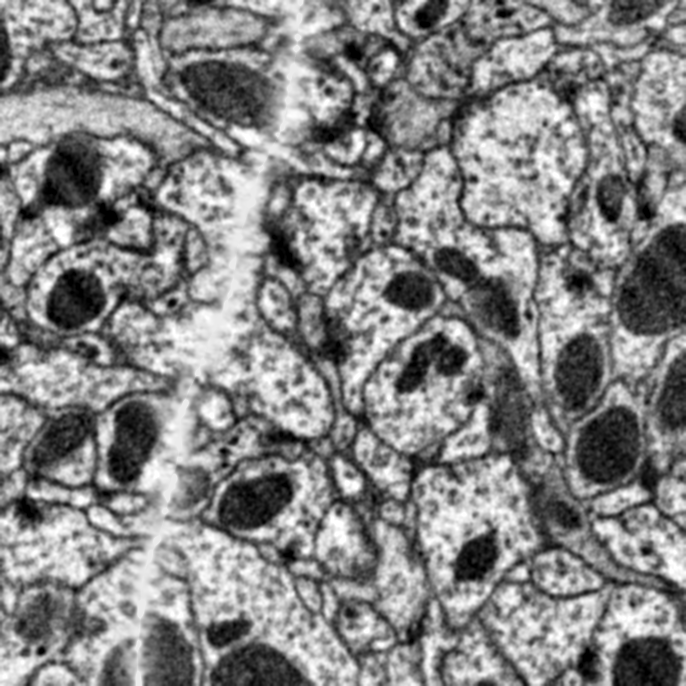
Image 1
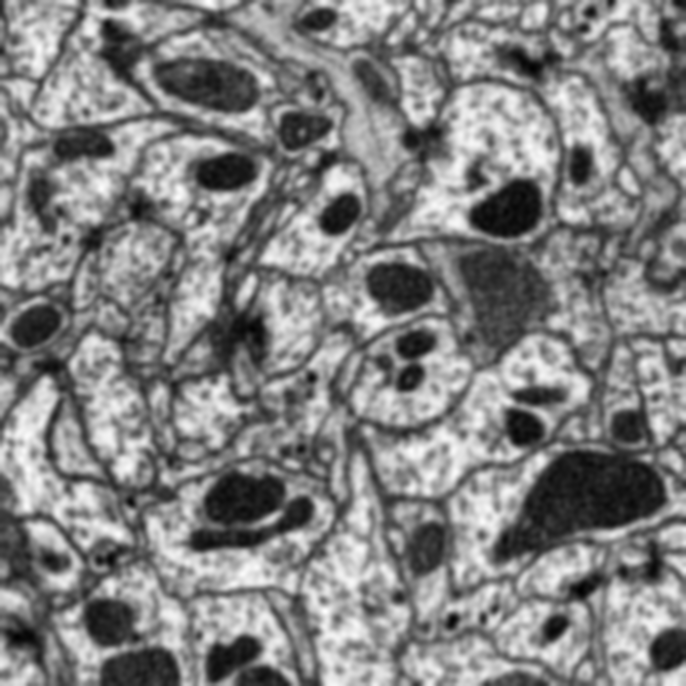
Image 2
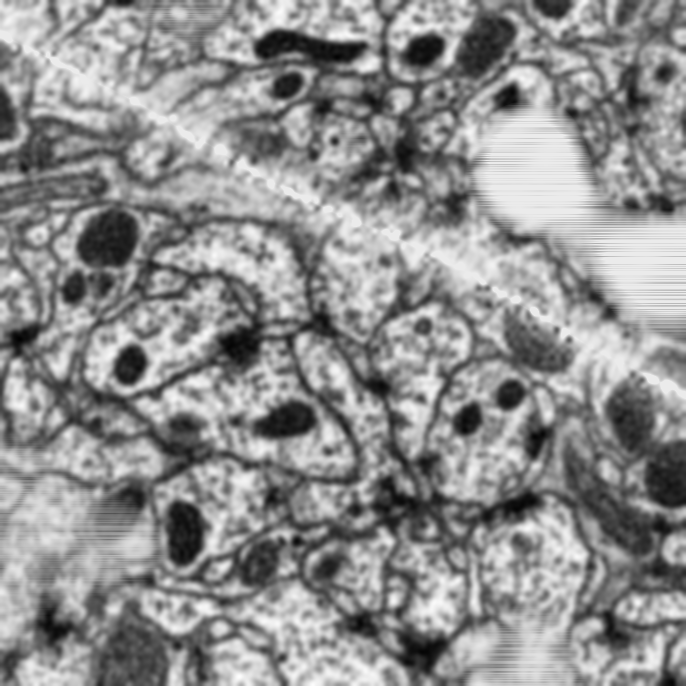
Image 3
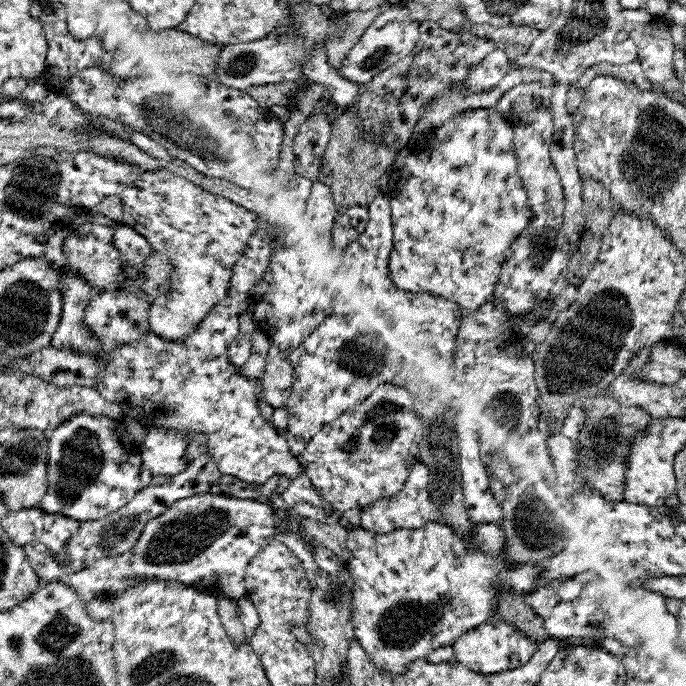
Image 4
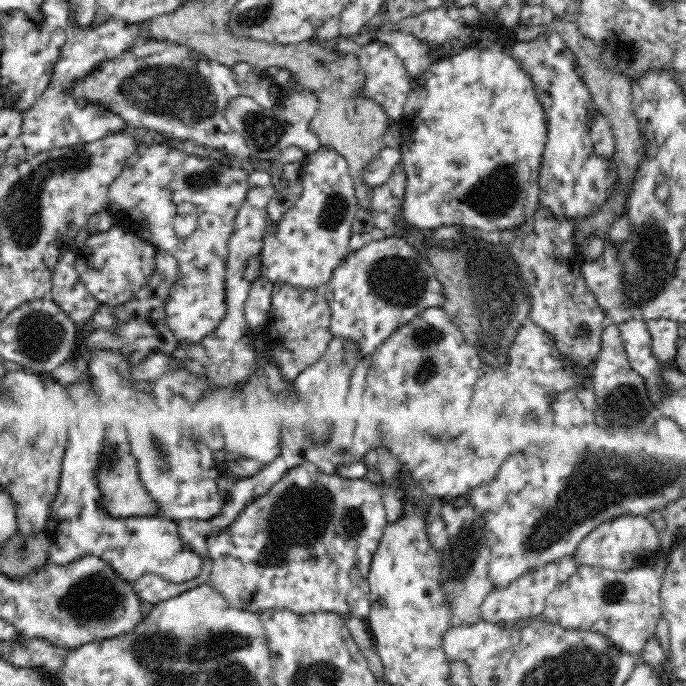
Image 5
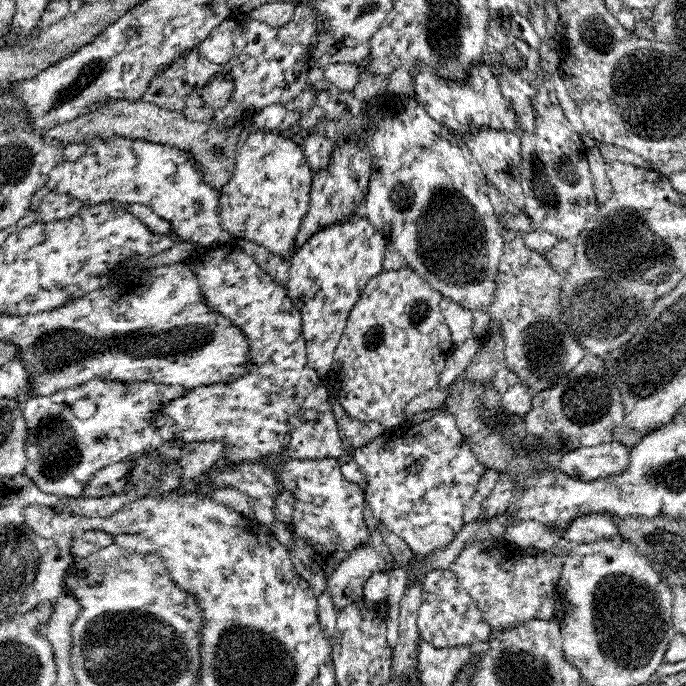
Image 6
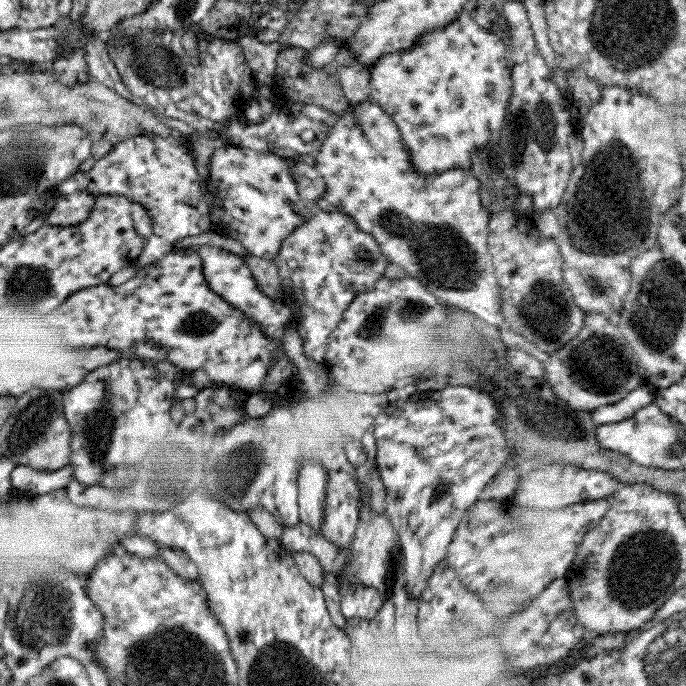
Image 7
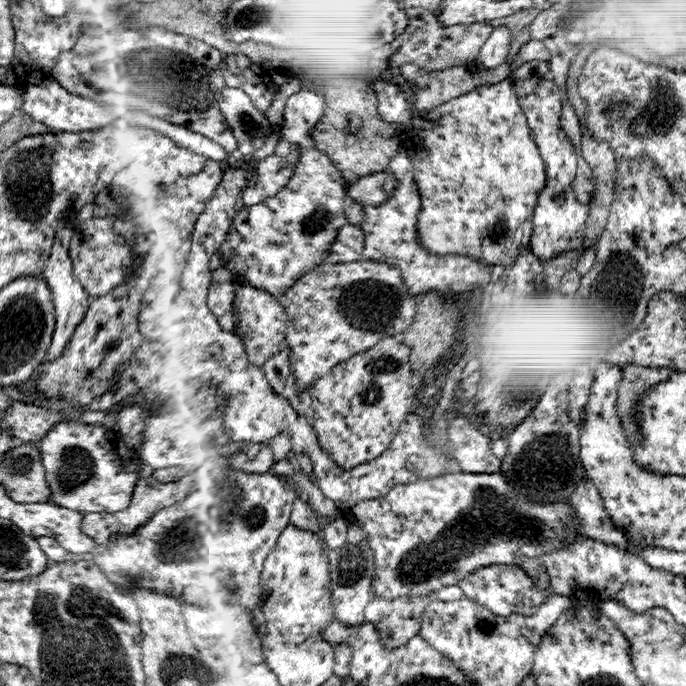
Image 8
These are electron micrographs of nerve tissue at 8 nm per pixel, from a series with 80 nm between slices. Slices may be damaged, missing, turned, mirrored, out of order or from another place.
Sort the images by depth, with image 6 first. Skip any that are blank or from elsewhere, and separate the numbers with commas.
6, 3, 7, 1, 4, 8, 5, 2

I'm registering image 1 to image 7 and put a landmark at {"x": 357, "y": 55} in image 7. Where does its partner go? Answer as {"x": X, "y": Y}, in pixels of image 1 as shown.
{"x": 451, "y": 106}

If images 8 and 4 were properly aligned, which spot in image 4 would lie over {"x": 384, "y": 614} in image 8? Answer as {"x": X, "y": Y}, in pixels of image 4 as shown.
{"x": 364, "y": 654}

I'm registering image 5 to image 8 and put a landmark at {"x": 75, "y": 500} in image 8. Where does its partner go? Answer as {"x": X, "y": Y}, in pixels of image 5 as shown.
{"x": 170, "y": 507}

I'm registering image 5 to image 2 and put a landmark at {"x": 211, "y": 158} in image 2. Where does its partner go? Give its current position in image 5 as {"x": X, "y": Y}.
{"x": 186, "y": 166}

